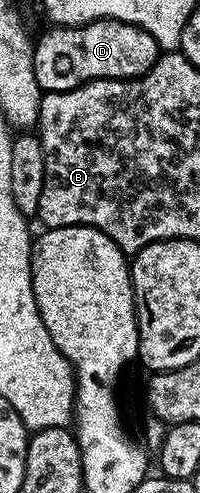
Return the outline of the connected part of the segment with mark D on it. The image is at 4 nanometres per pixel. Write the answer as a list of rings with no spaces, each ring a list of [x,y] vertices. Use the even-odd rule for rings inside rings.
[[[97,20],[93,24],[78,26],[51,26],[35,44],[35,73],[44,93],[73,90],[89,80],[138,80],[158,62],[159,43],[143,28],[127,24],[124,20]]]

